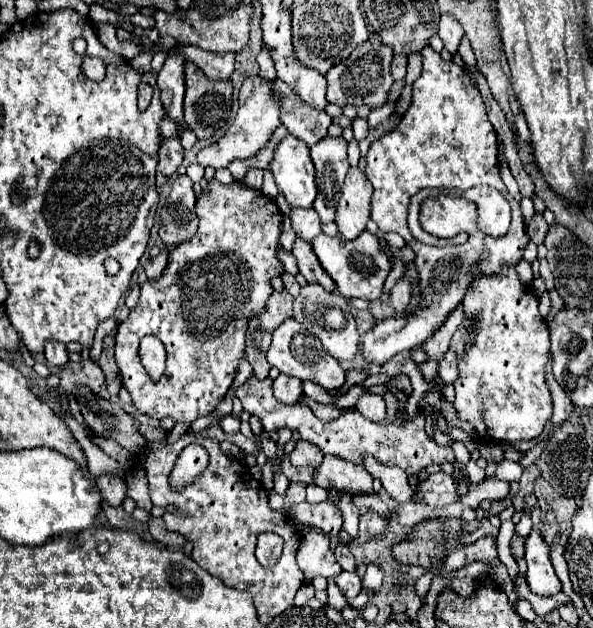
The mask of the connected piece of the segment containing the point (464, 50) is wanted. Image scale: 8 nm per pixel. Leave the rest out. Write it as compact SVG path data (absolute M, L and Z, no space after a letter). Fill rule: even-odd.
M461 39L461 45L459 45L459 51L457 51L459 55L461 55L461 59L467 63L467 67L471 67L471 69L477 69L477 63L475 63L475 55L473 55L473 51L471 51L471 45L469 45L469 41L467 39Z

